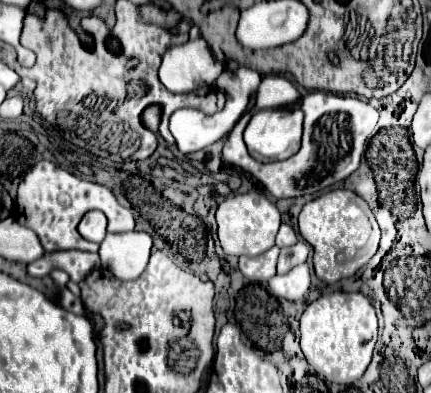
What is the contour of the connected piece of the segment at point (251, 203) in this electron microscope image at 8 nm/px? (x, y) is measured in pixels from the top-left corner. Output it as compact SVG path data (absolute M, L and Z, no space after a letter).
M245 193L245 195L231 195L217 207L217 237L227 255L247 255L255 257L265 253L275 245L275 235L279 231L279 211L277 207L259 193Z

